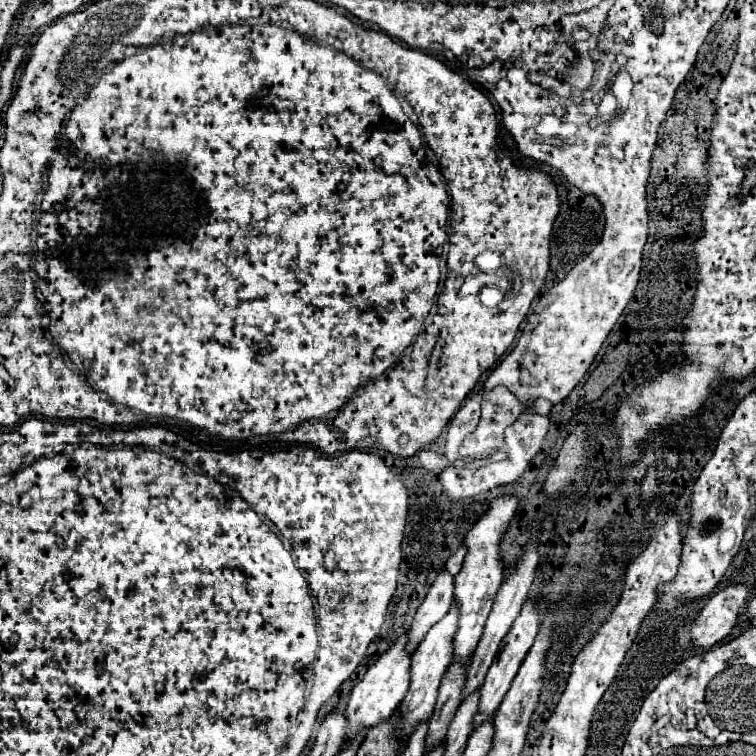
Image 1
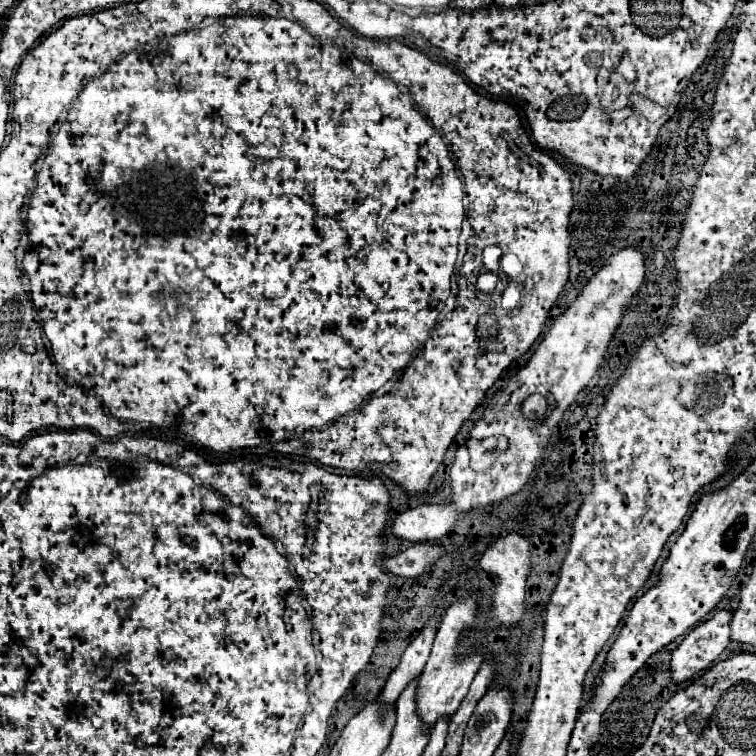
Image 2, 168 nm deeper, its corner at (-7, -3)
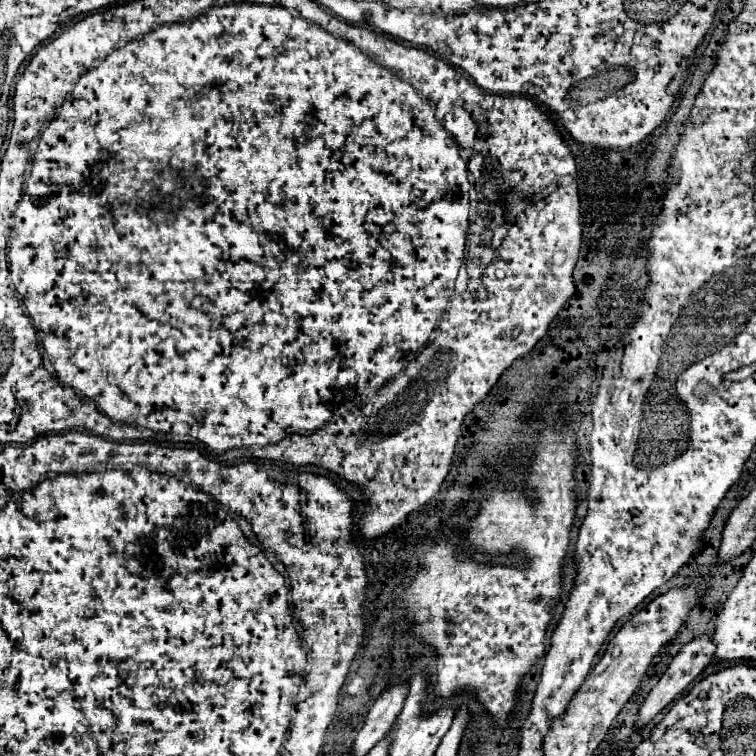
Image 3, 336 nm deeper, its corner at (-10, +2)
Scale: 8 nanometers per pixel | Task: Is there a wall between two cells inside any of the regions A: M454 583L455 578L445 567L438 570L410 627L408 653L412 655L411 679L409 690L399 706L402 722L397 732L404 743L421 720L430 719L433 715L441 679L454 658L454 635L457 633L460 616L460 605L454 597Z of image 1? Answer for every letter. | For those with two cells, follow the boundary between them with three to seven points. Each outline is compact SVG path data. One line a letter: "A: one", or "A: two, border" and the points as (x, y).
A: two, border (454, 600), (446, 612), (424, 634), (411, 654)

